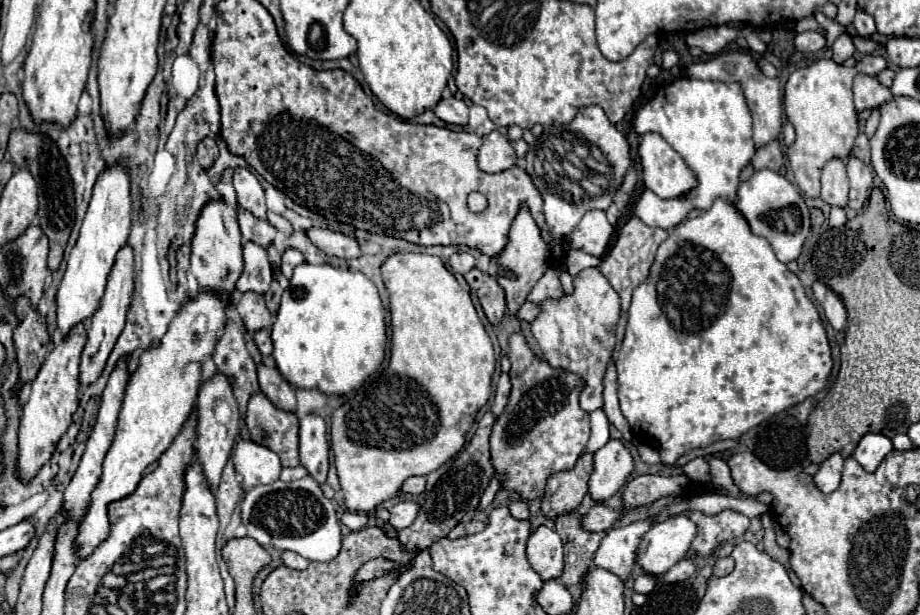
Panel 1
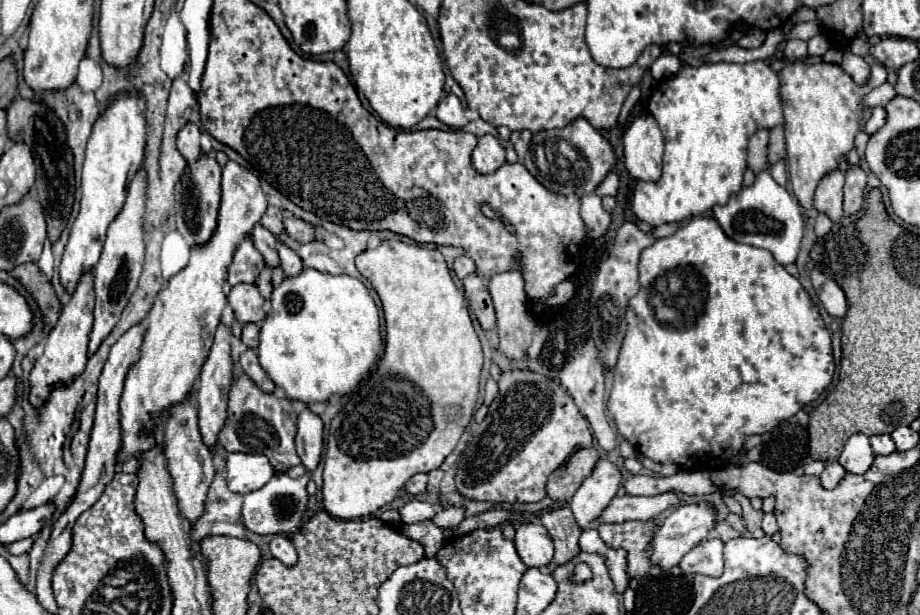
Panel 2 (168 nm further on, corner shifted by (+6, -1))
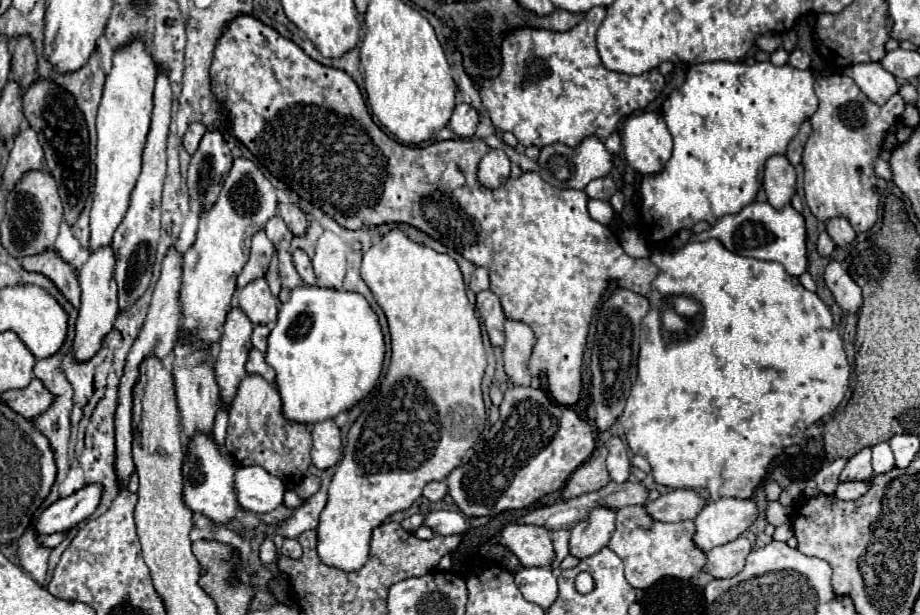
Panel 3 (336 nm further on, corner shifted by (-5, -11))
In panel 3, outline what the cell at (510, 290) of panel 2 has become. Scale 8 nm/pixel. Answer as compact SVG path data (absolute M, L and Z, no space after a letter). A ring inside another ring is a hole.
M506 318L506 344L504 344L504 368L510 380L516 386L530 386L532 374L528 370L528 362L532 356L532 348L536 344L536 336L532 328L520 320Z

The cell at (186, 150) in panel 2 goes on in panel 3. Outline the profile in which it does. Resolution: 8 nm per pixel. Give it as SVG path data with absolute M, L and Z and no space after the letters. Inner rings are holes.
M194 122L194 124L188 126L188 130L186 130L184 138L182 138L182 144L184 144L184 148L186 148L188 154L196 152L196 148L198 148L204 132L206 132L206 126L202 122Z

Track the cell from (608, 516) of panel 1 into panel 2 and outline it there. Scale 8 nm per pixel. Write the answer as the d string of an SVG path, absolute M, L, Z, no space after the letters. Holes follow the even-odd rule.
M665 492L657 496L615 496L607 510L601 514L599 522L625 522L625 520L649 520L665 512L667 508L679 504L677 492Z

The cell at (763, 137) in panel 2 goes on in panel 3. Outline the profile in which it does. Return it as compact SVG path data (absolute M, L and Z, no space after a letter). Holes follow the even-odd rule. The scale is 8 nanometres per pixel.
M776 154L770 156L764 164L764 190L768 194L768 202L774 208L782 208L790 202L796 190L796 172L786 156Z

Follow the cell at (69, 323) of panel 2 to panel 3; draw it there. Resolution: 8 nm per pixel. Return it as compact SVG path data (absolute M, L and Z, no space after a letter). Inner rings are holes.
M100 248L94 254L90 254L88 262L84 264L80 272L80 288L82 288L82 298L80 298L80 310L78 310L78 320L76 320L76 336L72 340L72 354L76 362L88 362L94 358L104 342L104 336L112 330L116 314L118 314L118 304L116 304L116 280L114 280L114 254L108 248Z

